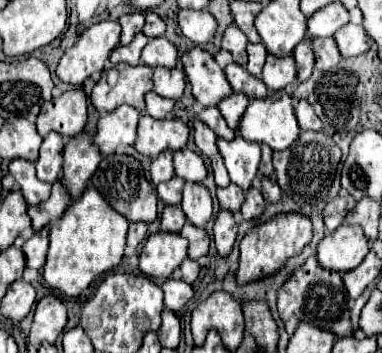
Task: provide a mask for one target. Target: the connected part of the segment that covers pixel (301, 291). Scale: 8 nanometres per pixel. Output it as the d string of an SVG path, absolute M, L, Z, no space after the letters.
M310 257L300 269L294 271L294 275L278 291L278 313L286 325L288 335L296 331L296 325L300 325L300 321L308 321L324 331L334 333L336 337L344 337L344 335L352 335L354 331L350 323L348 301L350 297L342 285L340 275L336 271L322 269L316 257Z

